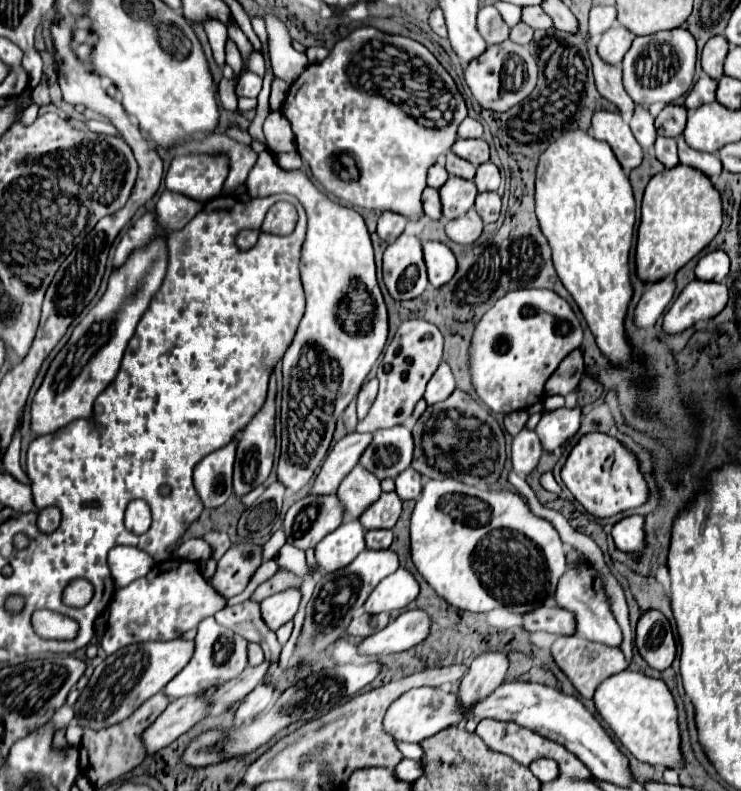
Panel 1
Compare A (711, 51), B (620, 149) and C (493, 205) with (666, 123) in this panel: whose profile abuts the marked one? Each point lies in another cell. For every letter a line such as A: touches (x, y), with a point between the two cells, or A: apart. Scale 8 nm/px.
A: apart
B: apart
C: apart

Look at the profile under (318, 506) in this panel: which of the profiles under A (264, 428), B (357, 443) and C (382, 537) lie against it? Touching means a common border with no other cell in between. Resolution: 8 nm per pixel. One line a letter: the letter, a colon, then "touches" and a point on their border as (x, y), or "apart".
A: apart
B: touches (321, 494)
C: apart

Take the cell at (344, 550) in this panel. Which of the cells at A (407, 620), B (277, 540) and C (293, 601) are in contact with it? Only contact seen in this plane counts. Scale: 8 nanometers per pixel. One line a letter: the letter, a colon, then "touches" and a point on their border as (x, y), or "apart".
A: apart
B: apart
C: apart

